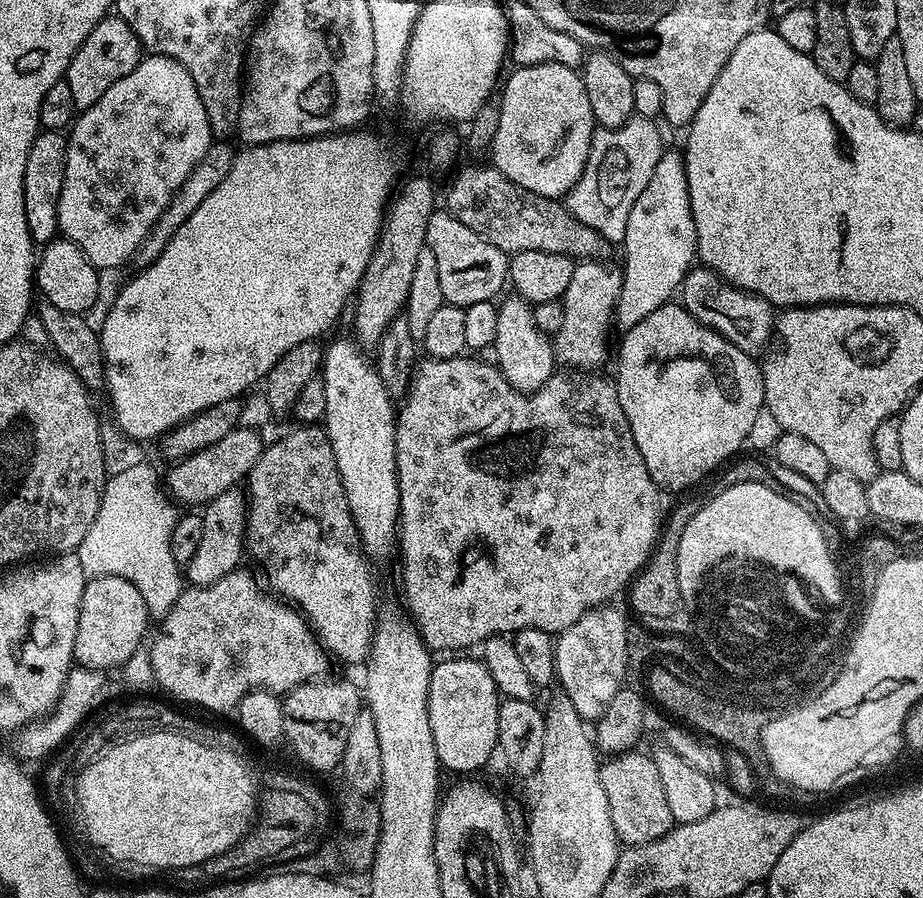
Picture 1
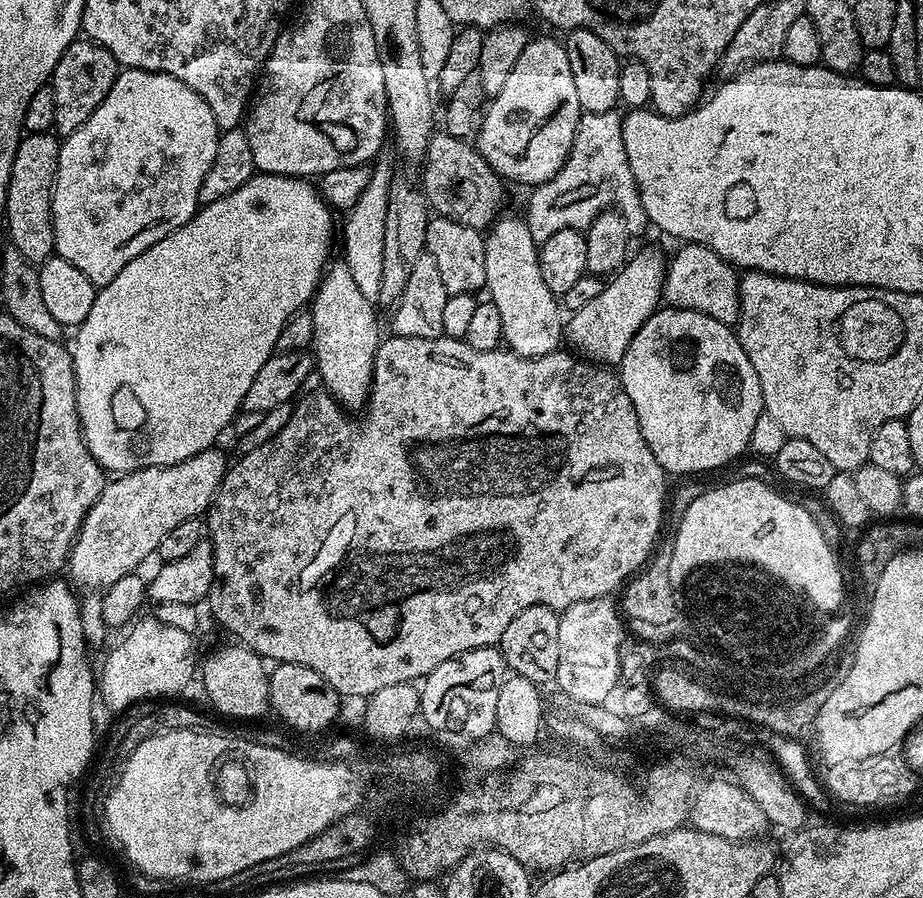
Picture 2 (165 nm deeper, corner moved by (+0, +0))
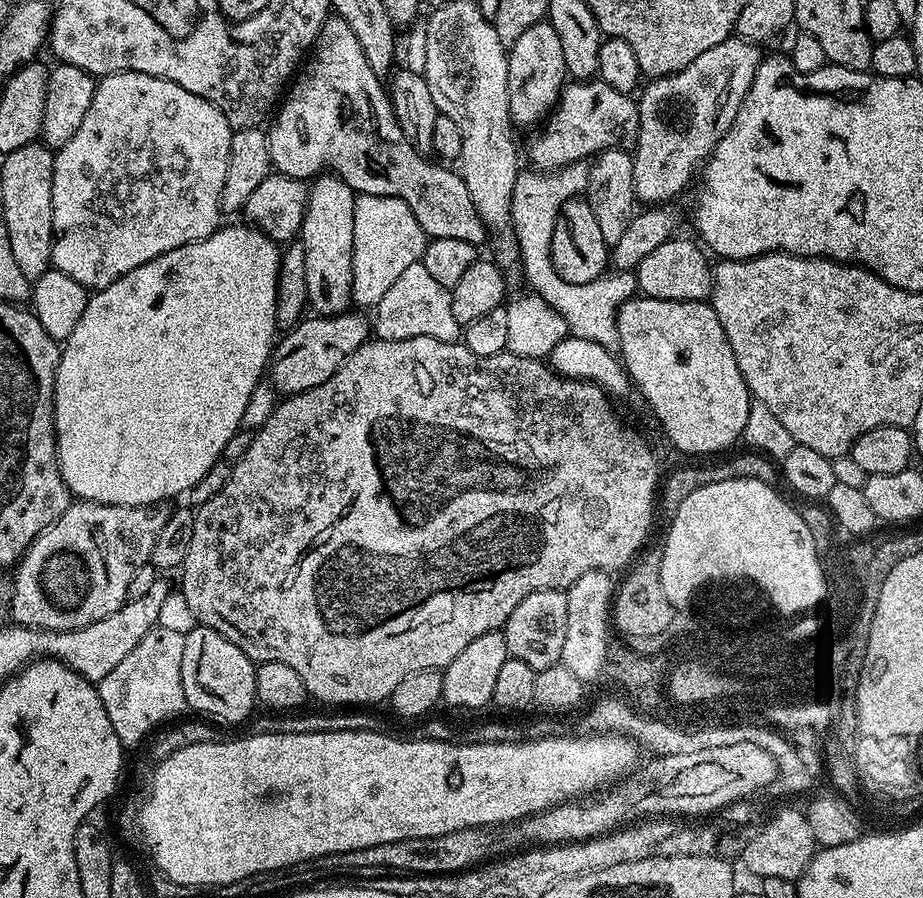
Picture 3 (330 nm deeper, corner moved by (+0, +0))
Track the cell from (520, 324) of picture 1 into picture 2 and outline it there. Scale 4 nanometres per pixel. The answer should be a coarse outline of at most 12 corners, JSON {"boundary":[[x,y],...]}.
{"boundary":[[518,215],[484,236],[503,343],[545,356],[565,335],[540,249]]}

